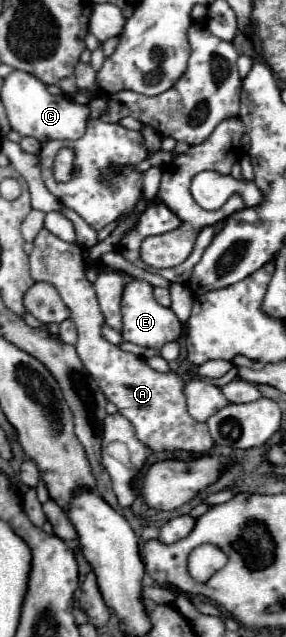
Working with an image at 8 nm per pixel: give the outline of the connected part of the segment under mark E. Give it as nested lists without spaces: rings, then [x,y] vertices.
[[[132,280],[124,288],[122,296],[122,336],[124,340],[138,344],[138,346],[148,346],[148,348],[162,348],[170,340],[178,340],[182,334],[182,324],[178,322],[176,314],[170,308],[160,306],[154,296],[152,296],[152,286],[144,280]]]

